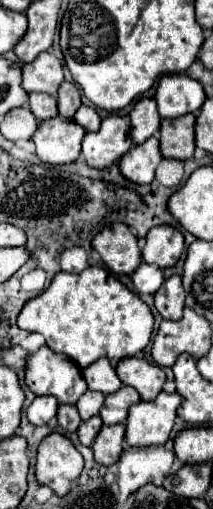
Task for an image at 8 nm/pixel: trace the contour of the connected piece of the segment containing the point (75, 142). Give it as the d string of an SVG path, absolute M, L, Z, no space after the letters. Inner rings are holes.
M62 116L42 120L38 124L38 132L32 136L38 160L48 166L76 162L84 134L86 130L74 120L64 120Z

